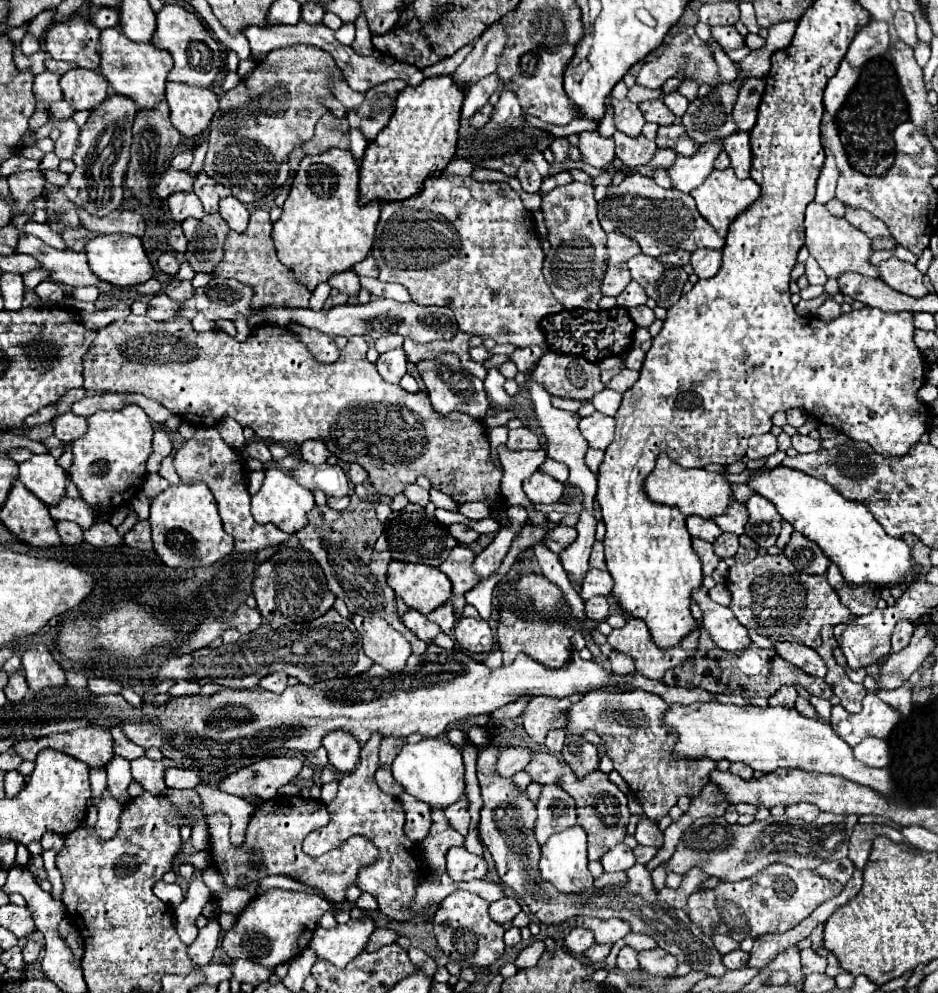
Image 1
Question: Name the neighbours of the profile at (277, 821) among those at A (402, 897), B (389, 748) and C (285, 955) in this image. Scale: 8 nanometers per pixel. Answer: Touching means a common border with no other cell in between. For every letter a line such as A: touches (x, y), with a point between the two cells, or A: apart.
A: touches (340, 844)
B: apart
C: touches (327, 900)

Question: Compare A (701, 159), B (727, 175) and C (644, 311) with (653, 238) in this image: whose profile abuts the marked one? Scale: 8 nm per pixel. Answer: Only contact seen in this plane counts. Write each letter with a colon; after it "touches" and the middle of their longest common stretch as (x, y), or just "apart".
A: touches (680, 191)
B: touches (704, 218)
C: apart

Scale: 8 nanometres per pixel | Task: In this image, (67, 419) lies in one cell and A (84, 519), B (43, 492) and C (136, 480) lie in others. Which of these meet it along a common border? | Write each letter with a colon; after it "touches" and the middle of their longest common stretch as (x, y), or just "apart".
A: apart
B: apart
C: touches (84, 432)

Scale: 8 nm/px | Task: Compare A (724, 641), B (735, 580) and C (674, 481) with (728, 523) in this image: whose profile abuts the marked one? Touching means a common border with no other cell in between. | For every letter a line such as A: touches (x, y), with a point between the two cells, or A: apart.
A: apart
B: apart
C: touches (723, 511)

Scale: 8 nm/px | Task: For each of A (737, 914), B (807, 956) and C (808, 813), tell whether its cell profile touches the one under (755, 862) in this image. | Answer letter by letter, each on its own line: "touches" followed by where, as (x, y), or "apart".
A: touches (766, 868)
B: apart
C: touches (801, 819)

